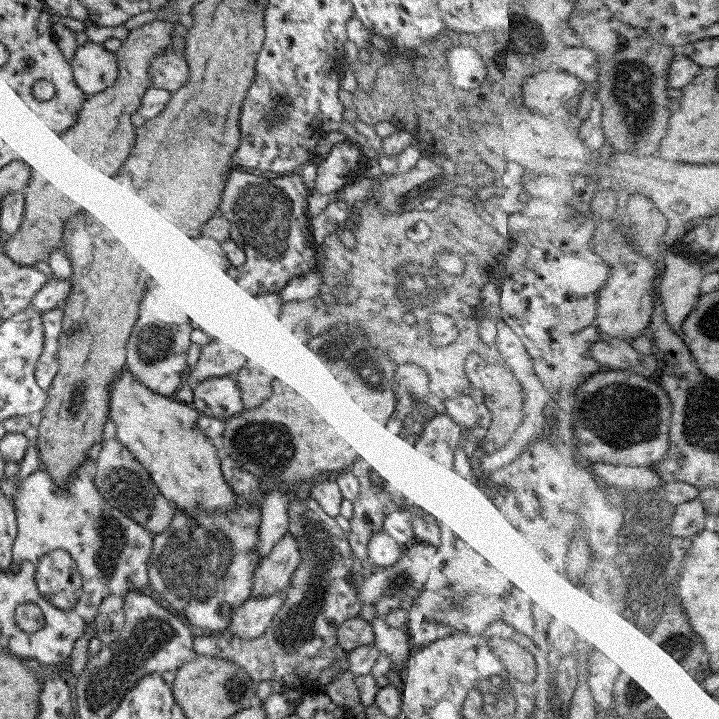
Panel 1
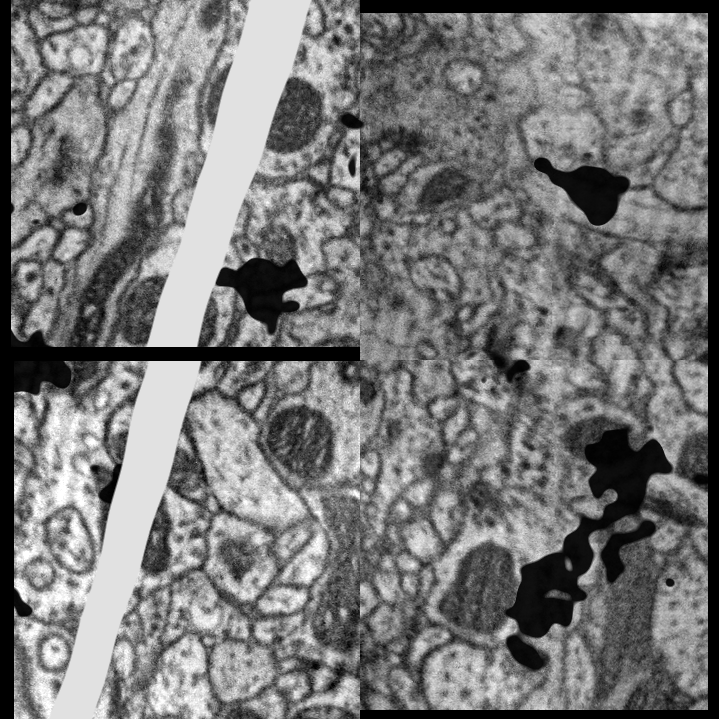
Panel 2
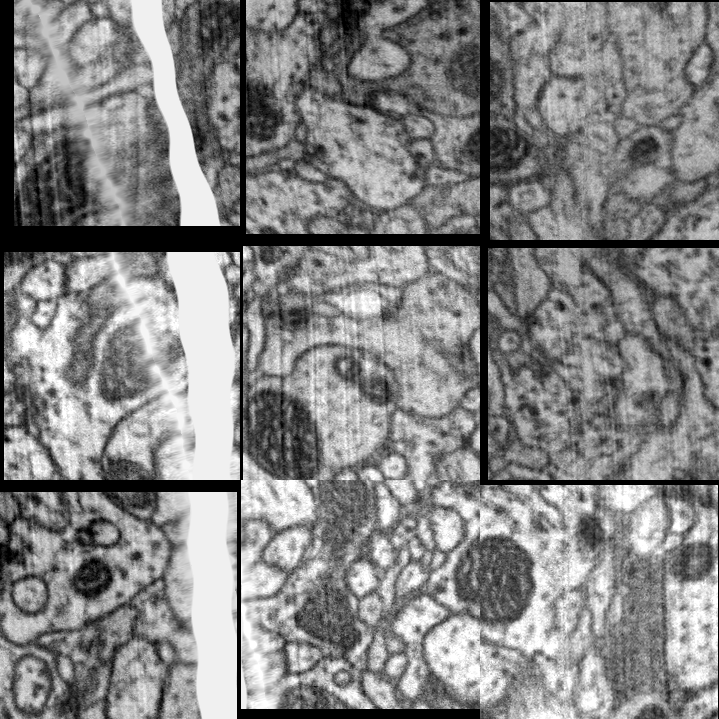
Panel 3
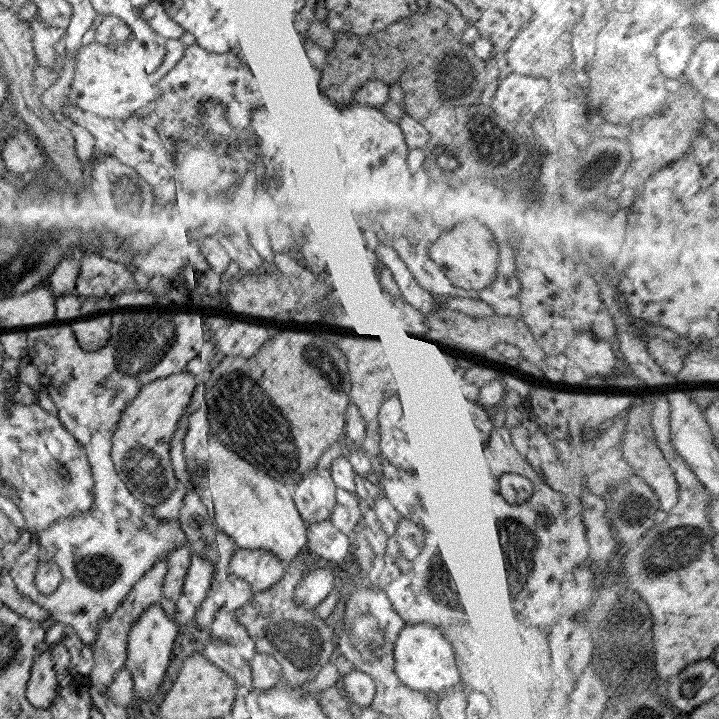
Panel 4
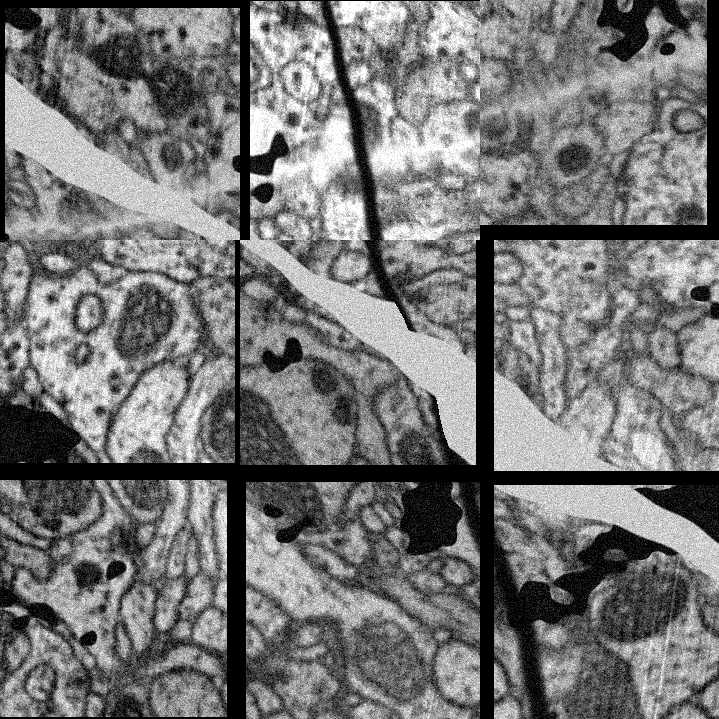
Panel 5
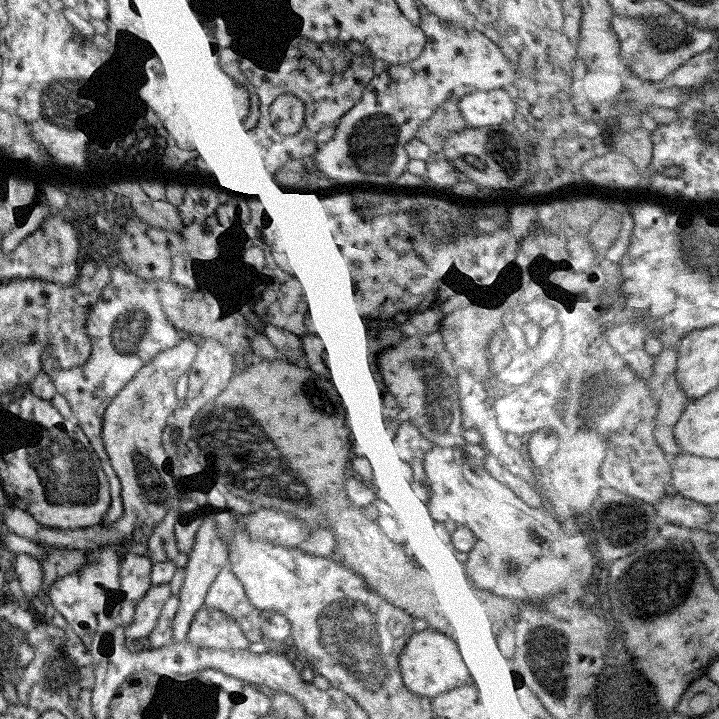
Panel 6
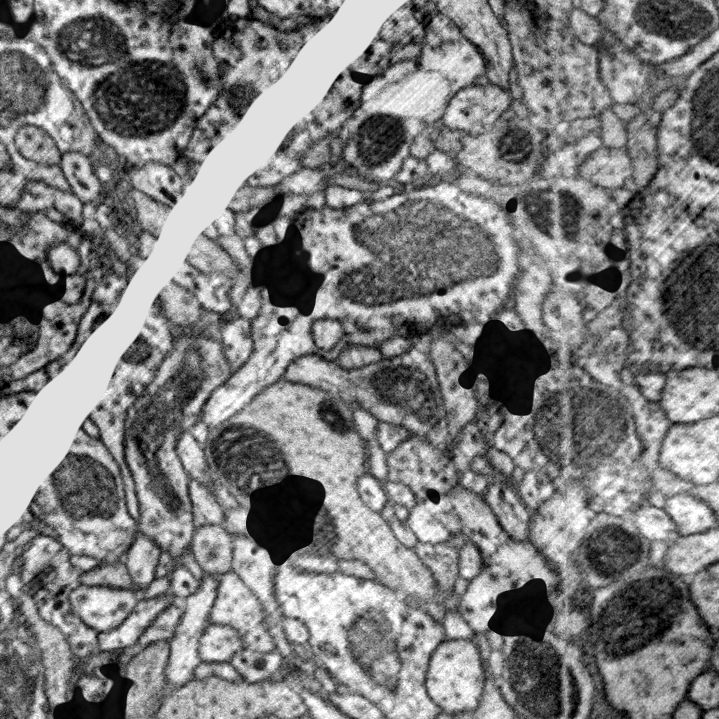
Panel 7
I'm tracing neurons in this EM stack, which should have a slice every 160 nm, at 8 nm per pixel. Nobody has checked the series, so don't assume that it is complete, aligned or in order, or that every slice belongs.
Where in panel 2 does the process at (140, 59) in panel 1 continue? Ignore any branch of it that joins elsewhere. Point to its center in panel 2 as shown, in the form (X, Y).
(56, 175)

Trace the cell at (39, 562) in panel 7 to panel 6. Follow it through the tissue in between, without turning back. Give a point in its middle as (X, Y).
(132, 425)

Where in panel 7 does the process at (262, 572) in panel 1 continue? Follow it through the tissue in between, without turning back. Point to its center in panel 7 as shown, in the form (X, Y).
(236, 607)

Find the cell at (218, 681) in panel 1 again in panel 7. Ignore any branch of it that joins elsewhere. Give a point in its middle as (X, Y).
(214, 713)

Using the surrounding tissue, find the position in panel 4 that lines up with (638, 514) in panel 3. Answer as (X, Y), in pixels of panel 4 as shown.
(632, 495)

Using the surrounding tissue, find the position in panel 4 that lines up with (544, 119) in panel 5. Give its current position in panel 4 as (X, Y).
(558, 143)

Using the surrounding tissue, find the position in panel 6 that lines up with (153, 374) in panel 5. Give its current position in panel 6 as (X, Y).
(149, 379)

